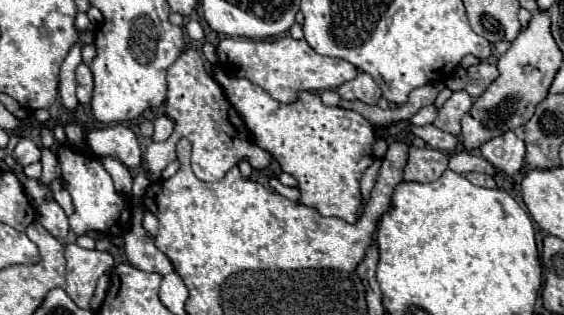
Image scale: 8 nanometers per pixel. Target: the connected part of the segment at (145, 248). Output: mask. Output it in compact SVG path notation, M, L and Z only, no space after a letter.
M137 206L131 210L131 226L129 232L123 236L123 240L125 240L125 254L135 268L143 272L157 272L161 276L173 272L171 260L157 250L153 238L145 232L143 210Z

